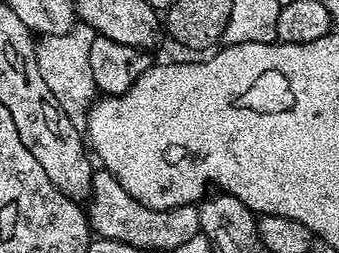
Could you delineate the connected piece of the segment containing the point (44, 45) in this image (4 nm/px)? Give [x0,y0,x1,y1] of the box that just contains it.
[34,31,92,130]

